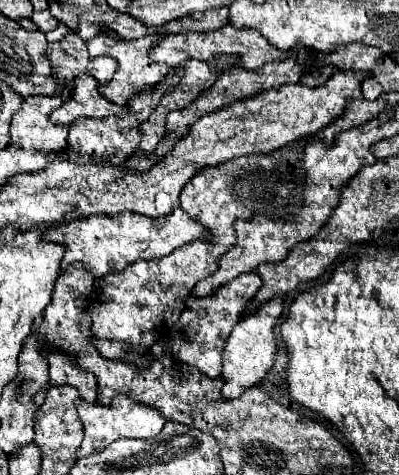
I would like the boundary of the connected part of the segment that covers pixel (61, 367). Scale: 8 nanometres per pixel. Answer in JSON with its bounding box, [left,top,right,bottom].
[49,352,97,402]

